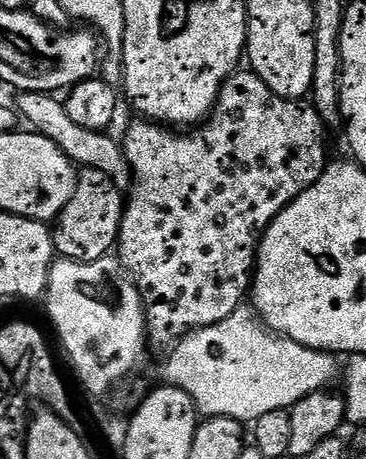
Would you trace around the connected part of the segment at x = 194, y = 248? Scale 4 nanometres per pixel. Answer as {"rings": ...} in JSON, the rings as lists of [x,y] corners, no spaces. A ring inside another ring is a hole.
{"rings":[[[239,69],[227,79],[226,84],[220,89],[214,110],[210,112],[205,122],[193,129],[181,131],[153,121],[137,122],[127,129],[126,139],[121,140],[126,160],[130,166],[132,186],[129,188],[128,198],[124,203],[122,227],[118,230],[116,255],[121,259],[123,267],[134,280],[138,290],[142,292],[142,301],[146,304],[146,334],[149,342],[173,345],[192,331],[198,331],[201,327],[211,327],[224,321],[224,317],[228,317],[238,307],[243,306],[245,299],[242,298],[245,295],[247,298],[252,291],[254,269],[258,261],[258,247],[262,243],[264,233],[270,228],[276,216],[296,197],[300,197],[300,193],[307,191],[326,171],[328,162],[326,134],[328,131],[322,118],[318,116],[318,111],[309,102],[285,99],[272,93],[272,89],[268,89],[266,82],[250,69]]]}

